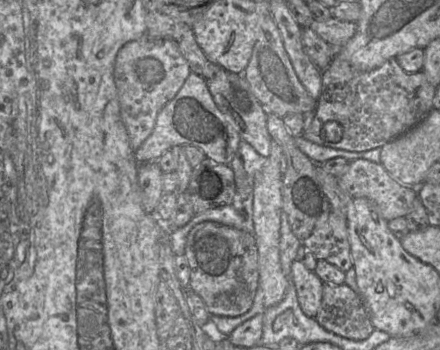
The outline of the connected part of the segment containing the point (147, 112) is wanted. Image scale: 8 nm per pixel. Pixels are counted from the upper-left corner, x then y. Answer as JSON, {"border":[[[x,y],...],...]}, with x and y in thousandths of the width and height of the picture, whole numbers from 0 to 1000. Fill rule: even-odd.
{"border":[[[336,91],[286,123],[268,146],[259,226],[275,337],[305,429],[343,386],[361,317],[398,277],[434,206],[425,171],[395,117],[352,106]]]}

